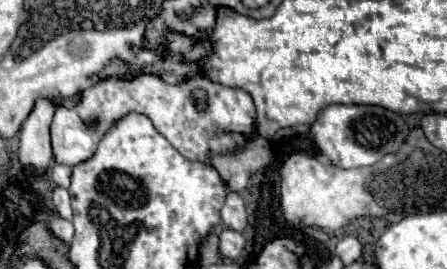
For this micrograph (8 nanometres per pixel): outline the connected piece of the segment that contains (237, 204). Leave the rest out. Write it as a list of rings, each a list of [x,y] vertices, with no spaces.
[[[228,190],[226,202],[224,202],[222,210],[220,210],[220,216],[222,216],[222,222],[224,222],[226,228],[236,230],[236,232],[242,232],[244,230],[244,226],[246,226],[244,200],[234,190]]]

